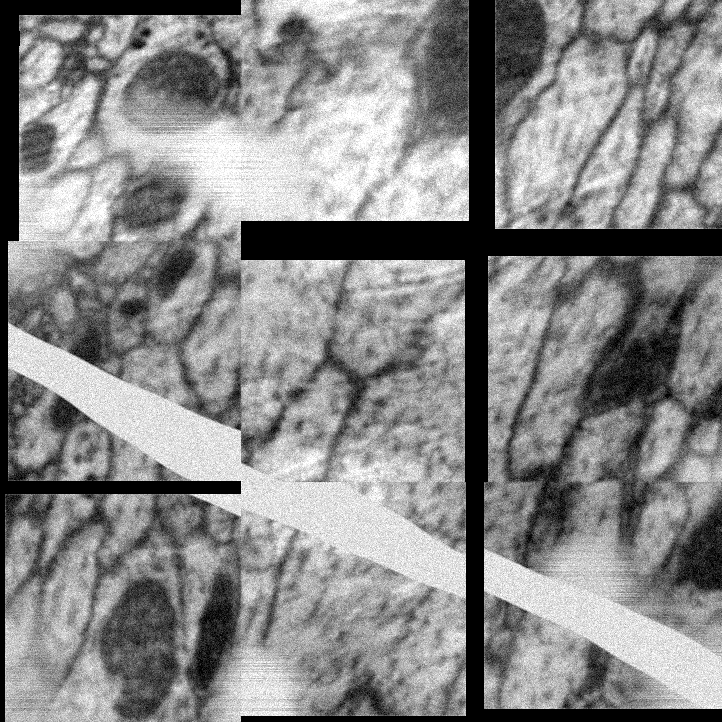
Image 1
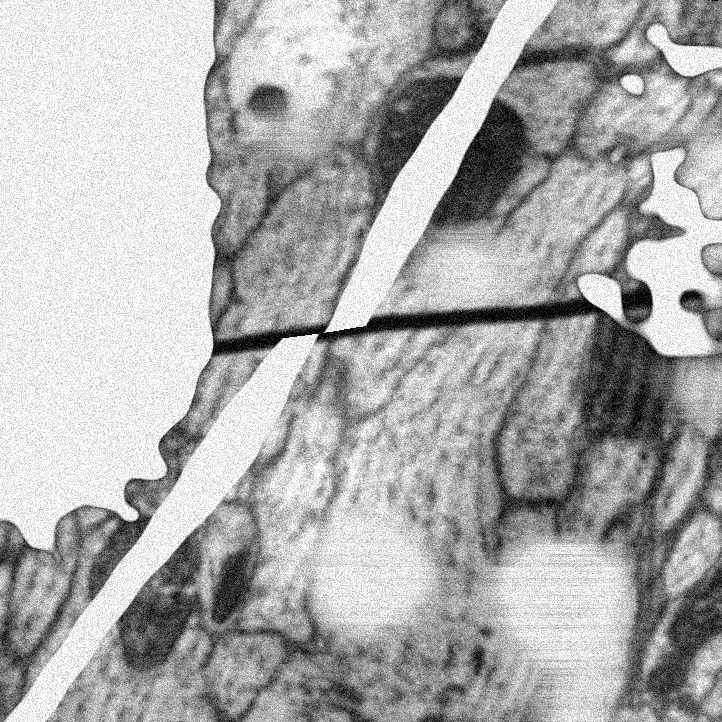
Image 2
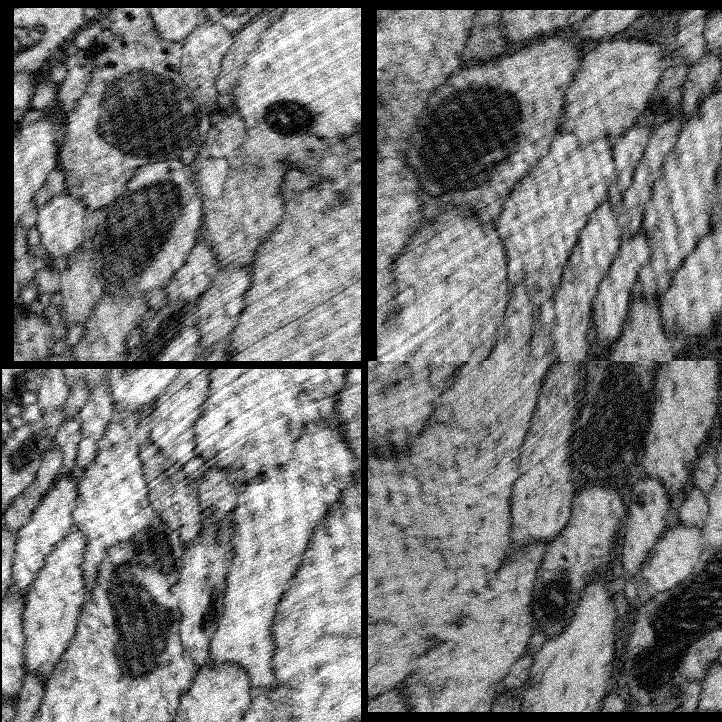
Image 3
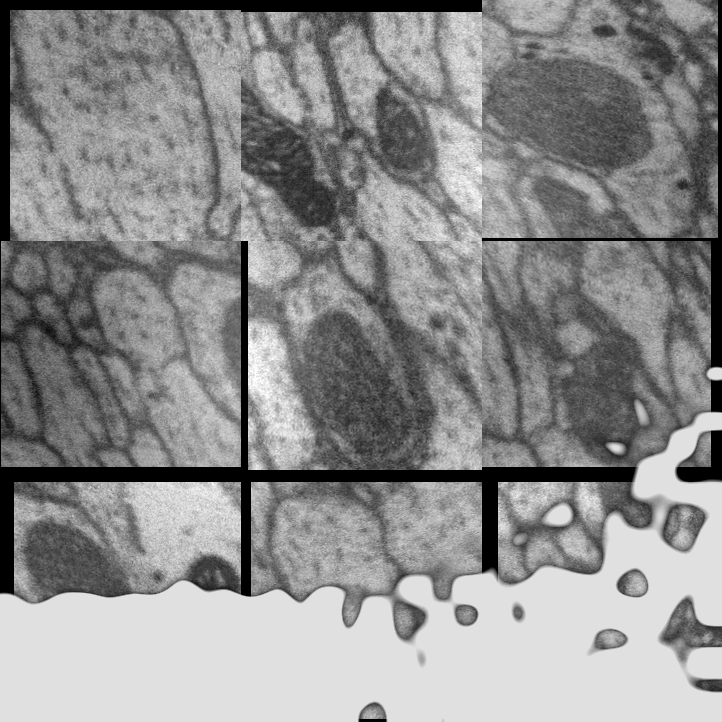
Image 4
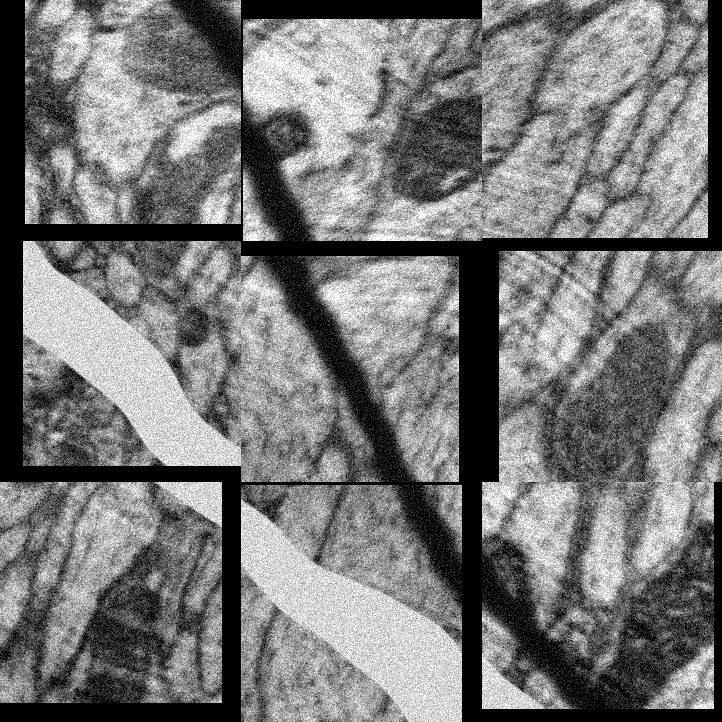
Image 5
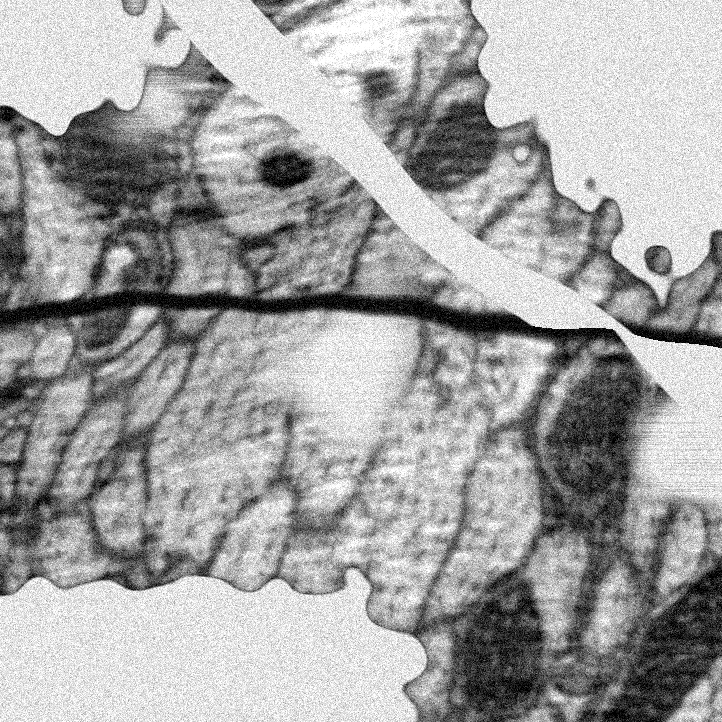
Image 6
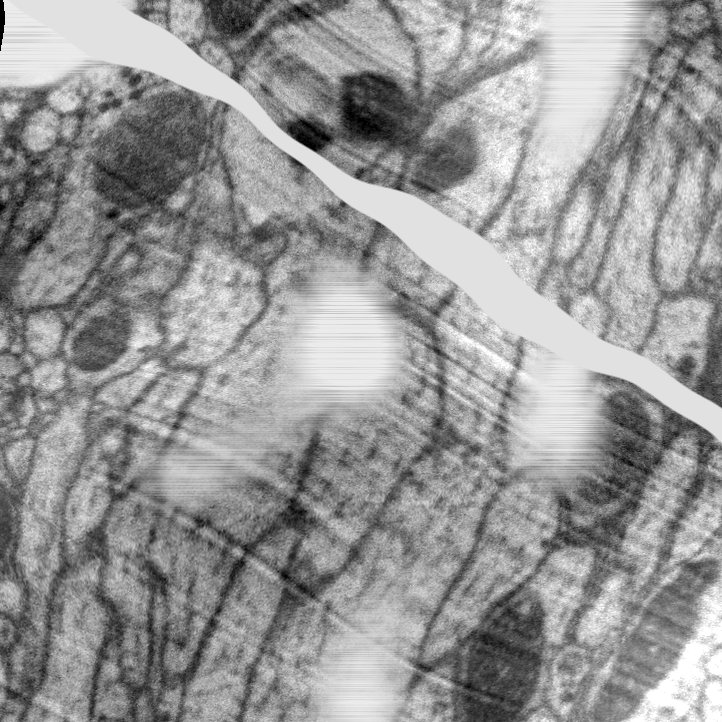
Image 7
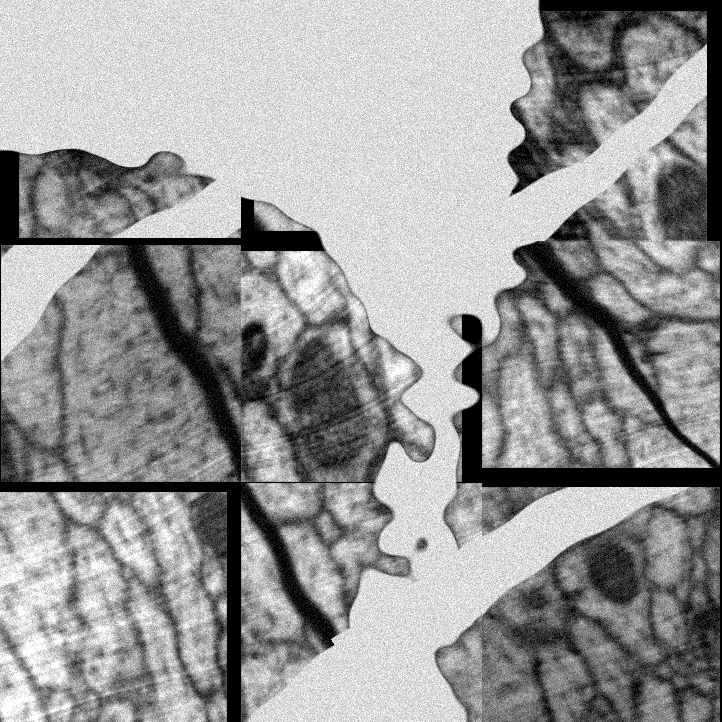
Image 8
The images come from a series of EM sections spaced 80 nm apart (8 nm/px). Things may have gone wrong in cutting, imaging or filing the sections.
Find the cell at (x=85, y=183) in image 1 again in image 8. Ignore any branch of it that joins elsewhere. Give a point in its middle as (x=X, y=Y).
(x=667, y=551)

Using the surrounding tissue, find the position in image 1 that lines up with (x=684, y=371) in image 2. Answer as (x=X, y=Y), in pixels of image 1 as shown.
(x=679, y=364)

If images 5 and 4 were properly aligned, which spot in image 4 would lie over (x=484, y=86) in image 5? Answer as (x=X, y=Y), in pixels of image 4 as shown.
(x=219, y=327)

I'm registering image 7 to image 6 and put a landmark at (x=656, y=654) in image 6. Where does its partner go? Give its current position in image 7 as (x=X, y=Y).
(x=649, y=622)

